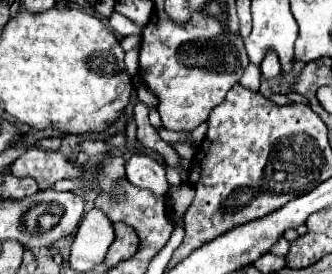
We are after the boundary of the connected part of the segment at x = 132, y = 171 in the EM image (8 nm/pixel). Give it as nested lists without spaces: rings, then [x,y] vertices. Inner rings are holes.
[[[133,155],[125,163],[125,175],[133,185],[149,189],[153,195],[165,195],[169,191],[165,167],[147,155]]]

